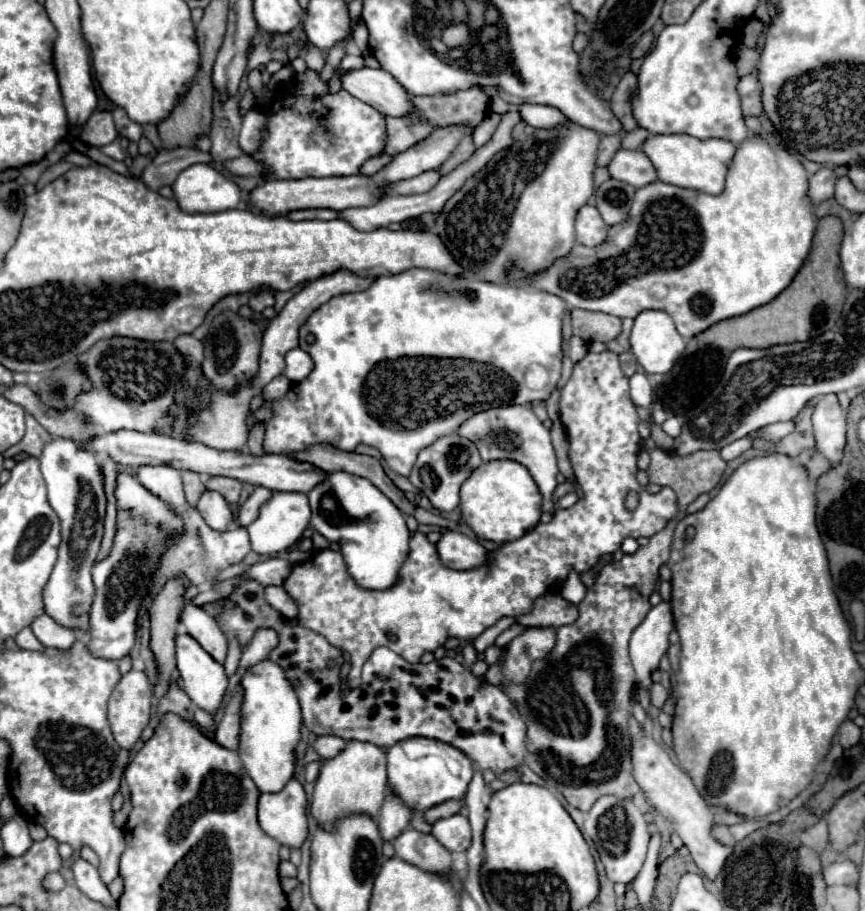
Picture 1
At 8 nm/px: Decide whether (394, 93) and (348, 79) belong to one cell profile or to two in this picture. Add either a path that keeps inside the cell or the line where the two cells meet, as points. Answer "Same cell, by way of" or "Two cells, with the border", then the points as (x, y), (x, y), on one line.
Same cell, by way of (371, 85)

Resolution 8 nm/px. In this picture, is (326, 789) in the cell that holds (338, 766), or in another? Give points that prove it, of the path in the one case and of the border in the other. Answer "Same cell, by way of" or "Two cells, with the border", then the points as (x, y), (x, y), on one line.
Same cell, by way of (338, 780)

